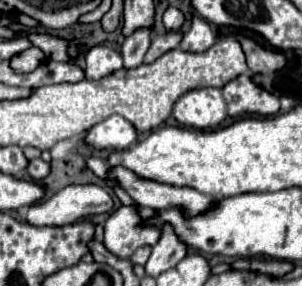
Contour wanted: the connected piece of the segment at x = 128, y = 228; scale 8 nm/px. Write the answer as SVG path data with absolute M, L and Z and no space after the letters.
M136 207L116 209L104 223L104 247L118 259L130 259L142 245L156 245L161 236L157 227L138 227L142 223Z

